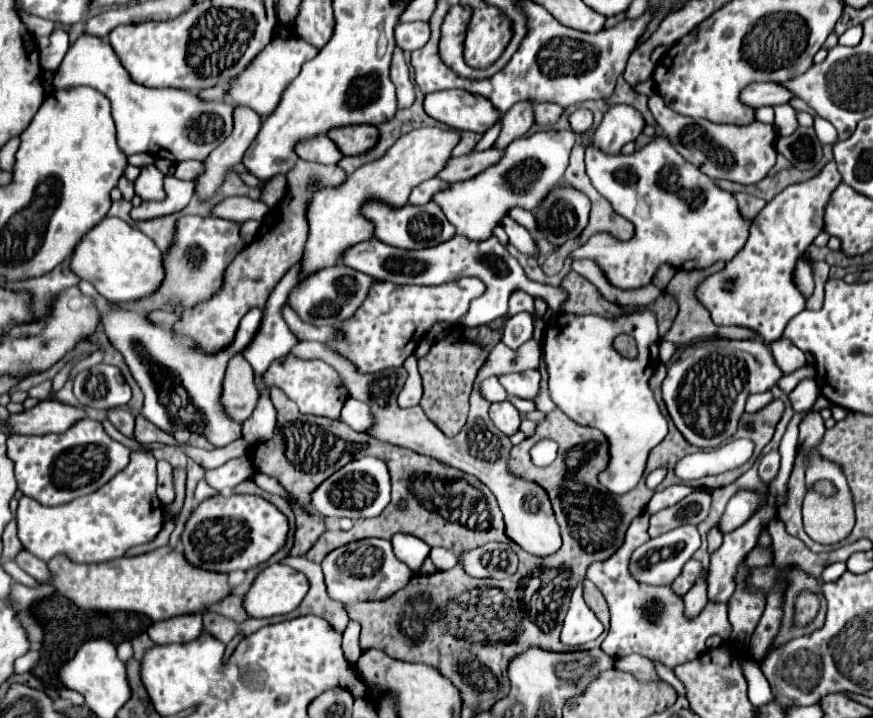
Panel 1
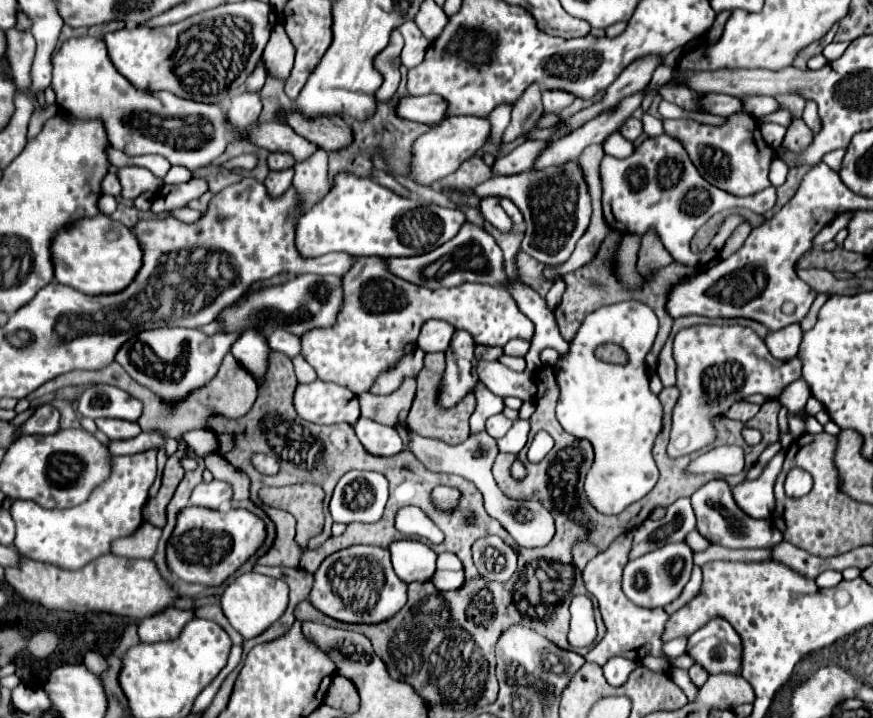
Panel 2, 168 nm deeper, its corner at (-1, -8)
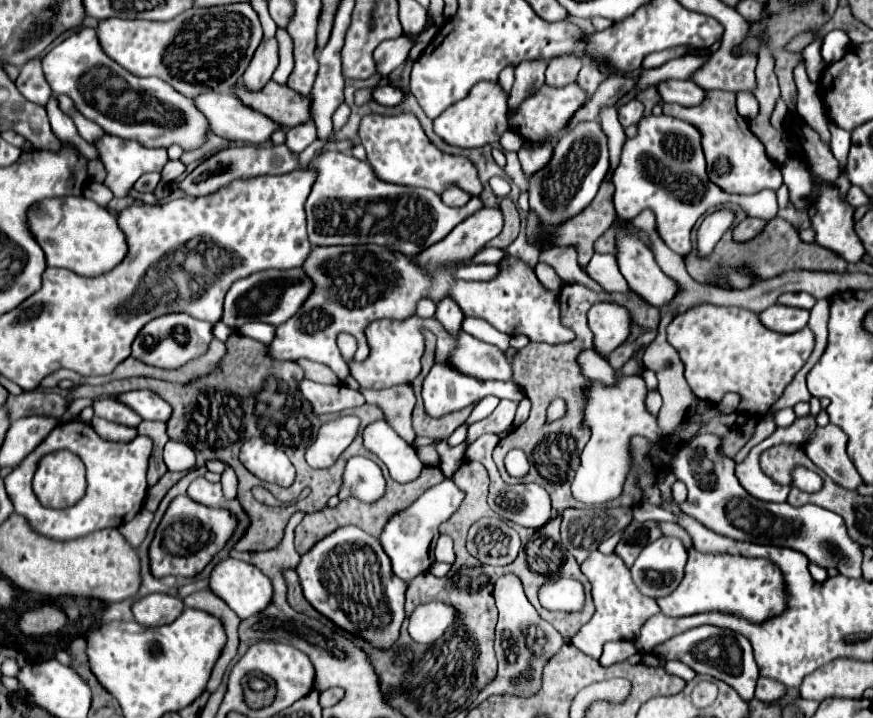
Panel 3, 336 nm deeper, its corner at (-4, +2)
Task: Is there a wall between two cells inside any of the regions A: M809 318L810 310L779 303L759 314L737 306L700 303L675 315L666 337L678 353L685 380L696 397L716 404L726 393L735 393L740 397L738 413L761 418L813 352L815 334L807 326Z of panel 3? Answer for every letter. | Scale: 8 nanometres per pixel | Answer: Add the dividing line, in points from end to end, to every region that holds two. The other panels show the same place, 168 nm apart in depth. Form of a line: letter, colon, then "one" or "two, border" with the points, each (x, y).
A: two, border (758, 314), (758, 318), (767, 328), (779, 332), (794, 332), (806, 326)

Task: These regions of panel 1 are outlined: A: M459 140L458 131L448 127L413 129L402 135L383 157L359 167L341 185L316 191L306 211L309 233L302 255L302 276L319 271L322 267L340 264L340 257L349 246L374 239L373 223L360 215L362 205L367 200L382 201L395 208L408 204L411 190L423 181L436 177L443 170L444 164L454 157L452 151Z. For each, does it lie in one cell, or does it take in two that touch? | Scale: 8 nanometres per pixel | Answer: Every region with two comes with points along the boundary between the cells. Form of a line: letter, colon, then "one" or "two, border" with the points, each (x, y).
A: one

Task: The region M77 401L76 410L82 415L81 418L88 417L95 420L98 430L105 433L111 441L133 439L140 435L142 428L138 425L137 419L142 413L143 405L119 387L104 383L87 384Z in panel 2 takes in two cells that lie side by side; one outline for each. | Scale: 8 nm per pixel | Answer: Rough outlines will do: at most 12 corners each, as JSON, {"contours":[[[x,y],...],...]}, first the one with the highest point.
{"contours":[[[87,384],[81,418],[137,422],[142,403],[119,387]],[[95,419],[111,441],[133,439],[142,431],[138,422]]]}

